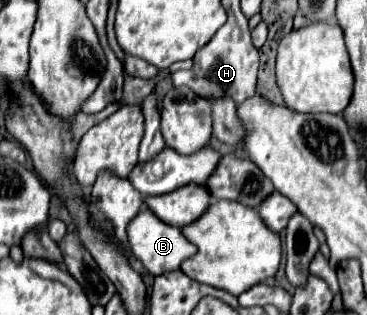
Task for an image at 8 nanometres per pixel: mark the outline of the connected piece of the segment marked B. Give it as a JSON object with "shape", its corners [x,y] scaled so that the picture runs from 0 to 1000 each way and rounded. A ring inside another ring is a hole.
{"shape":[[[390,660],[390,673],[379,673],[368,698],[357,698],[357,711],[346,717],[346,743],[351,743],[351,775],[362,787],[362,806],[390,832],[401,863],[411,863],[417,876],[460,863],[460,857],[488,857],[499,825],[520,819],[537,800],[531,781],[499,749],[493,724],[455,717],[401,660]]]}

